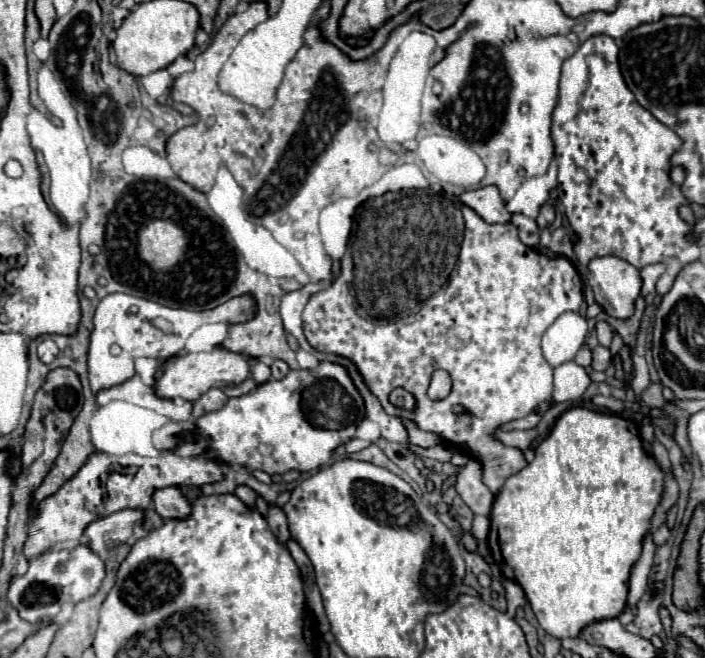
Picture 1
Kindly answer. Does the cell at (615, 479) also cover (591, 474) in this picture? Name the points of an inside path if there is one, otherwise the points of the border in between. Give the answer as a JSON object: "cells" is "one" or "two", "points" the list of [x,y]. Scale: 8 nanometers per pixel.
{"cells":"one","points":[[602,478]]}

